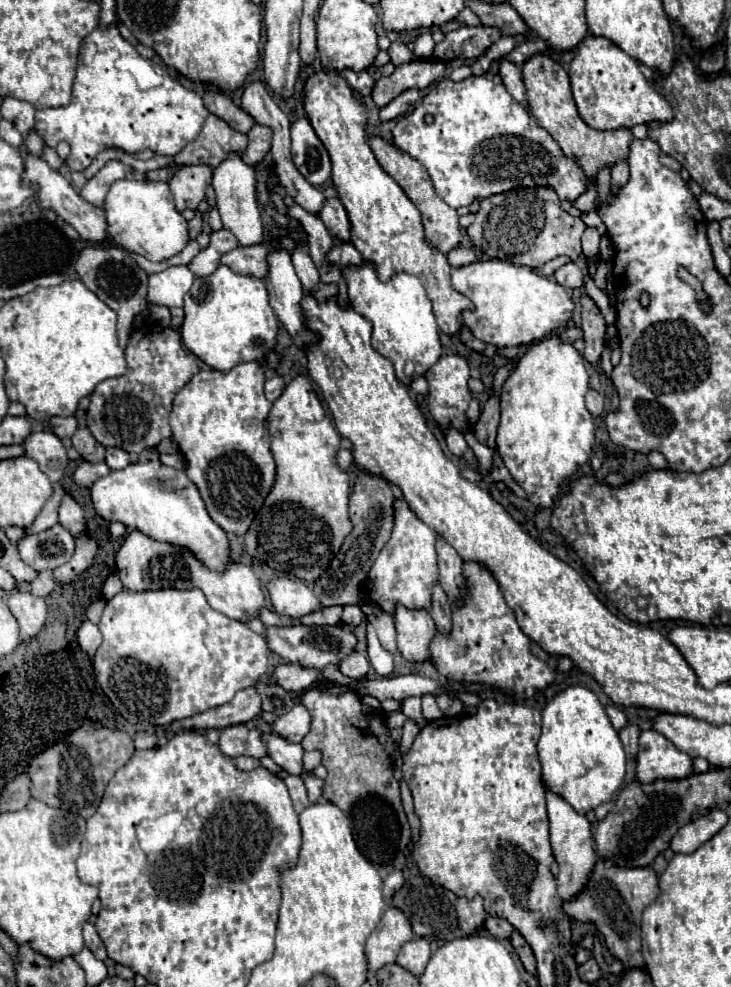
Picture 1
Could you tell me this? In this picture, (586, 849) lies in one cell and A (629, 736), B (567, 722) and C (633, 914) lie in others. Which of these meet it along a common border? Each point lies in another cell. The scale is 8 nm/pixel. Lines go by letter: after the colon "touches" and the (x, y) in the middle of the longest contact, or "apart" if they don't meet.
A: apart
B: touches (565, 800)
C: touches (585, 883)

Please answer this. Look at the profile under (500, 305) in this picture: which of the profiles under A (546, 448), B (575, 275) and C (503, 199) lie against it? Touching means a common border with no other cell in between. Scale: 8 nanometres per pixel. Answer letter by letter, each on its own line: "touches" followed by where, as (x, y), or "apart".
A: touches (543, 338)
B: touches (560, 284)
C: touches (513, 262)

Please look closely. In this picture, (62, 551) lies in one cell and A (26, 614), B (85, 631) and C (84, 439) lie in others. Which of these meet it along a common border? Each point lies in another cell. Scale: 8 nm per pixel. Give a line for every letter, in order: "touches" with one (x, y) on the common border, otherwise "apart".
A: apart
B: apart
C: apart

